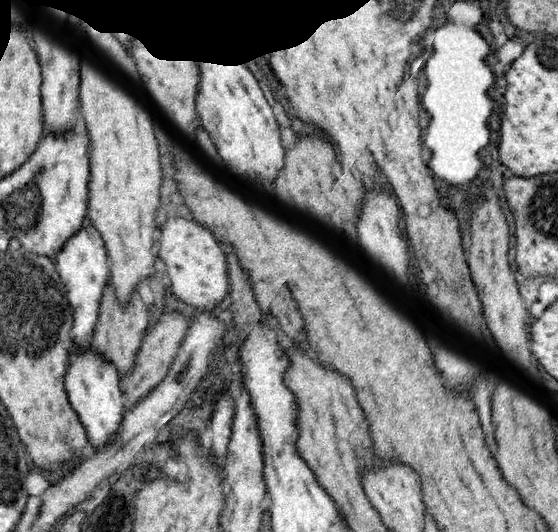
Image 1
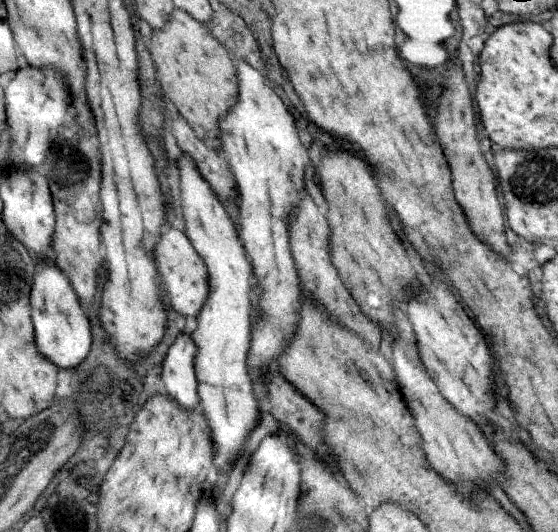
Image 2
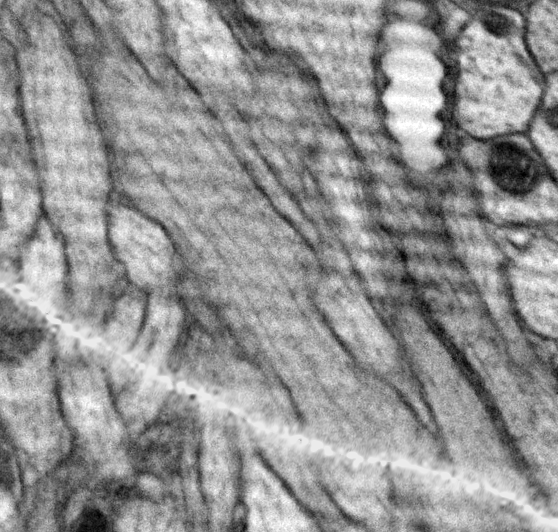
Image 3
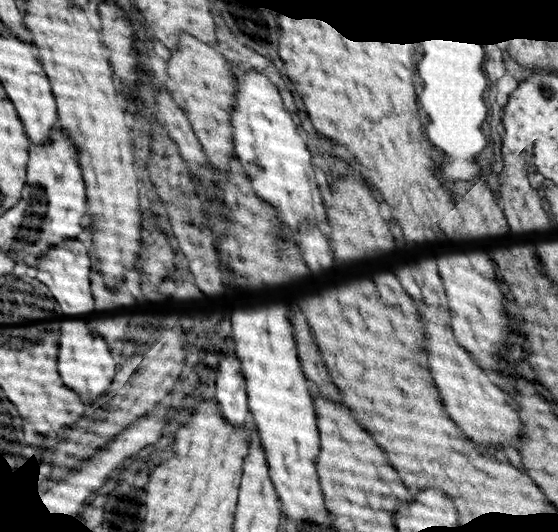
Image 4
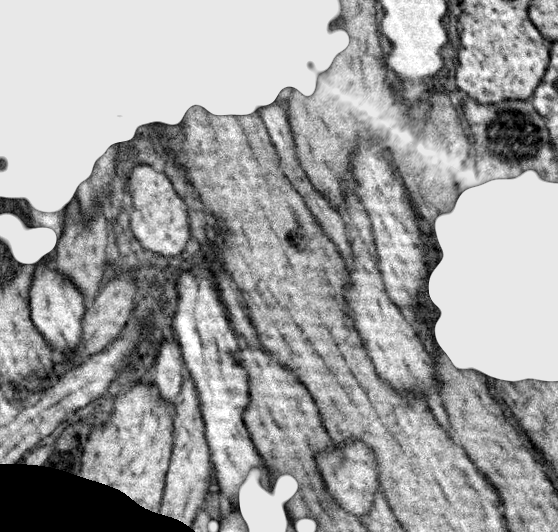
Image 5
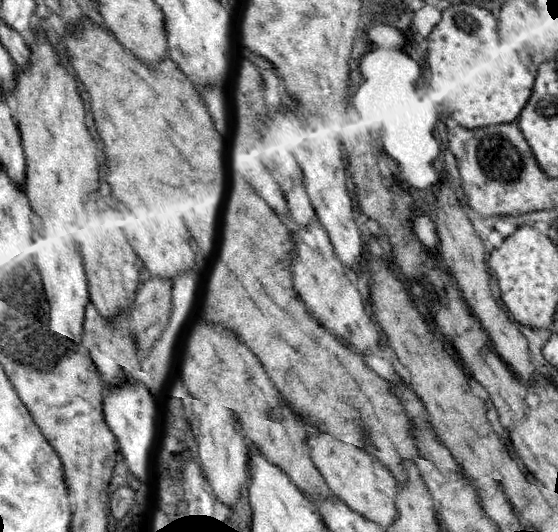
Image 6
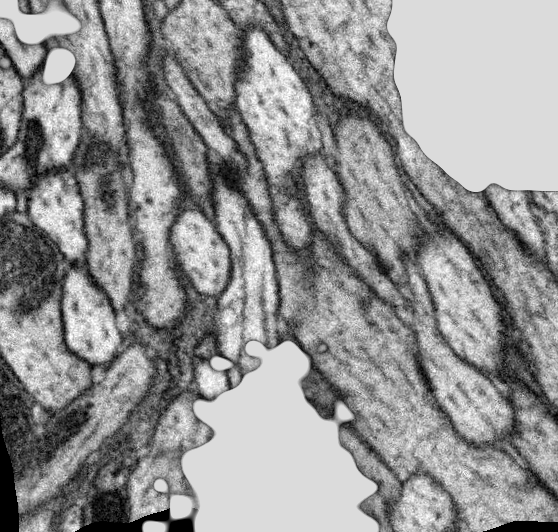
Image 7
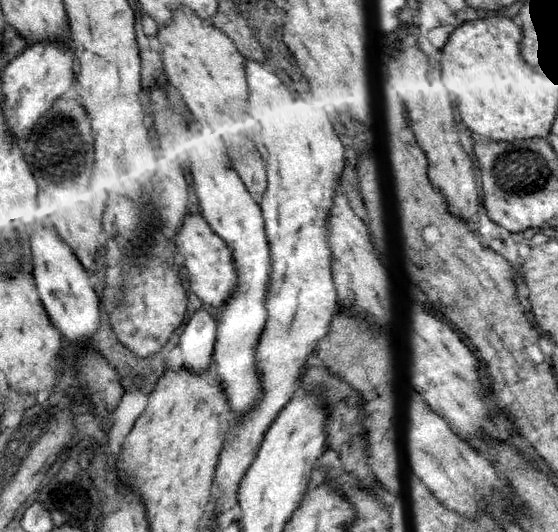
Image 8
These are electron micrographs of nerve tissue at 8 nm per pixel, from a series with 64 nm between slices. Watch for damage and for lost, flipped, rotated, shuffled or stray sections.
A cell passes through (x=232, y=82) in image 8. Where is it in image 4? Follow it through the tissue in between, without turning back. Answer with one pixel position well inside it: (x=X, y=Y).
(x=199, y=80)

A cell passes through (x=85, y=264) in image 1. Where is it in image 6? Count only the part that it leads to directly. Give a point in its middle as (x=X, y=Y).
(x=59, y=262)

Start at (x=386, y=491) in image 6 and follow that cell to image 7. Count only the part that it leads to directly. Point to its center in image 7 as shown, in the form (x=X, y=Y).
(x=423, y=515)

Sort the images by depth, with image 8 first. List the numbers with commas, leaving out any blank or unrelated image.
8, 2, 7, 4, 5, 1, 3, 6

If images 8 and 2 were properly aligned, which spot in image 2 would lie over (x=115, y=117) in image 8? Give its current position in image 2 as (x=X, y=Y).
(x=121, y=130)

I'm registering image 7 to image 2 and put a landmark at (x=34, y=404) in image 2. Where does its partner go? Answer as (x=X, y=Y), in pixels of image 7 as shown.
(x=65, y=393)

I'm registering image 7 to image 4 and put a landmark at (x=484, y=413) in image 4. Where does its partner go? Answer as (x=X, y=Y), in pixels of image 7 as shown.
(x=464, y=393)

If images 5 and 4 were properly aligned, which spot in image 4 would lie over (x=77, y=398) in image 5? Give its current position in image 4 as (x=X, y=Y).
(x=141, y=439)

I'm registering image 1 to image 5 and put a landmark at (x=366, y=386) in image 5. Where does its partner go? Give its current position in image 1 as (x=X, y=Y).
(x=427, y=412)

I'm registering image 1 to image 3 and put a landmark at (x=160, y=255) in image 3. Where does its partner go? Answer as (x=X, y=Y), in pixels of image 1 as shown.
(x=208, y=264)

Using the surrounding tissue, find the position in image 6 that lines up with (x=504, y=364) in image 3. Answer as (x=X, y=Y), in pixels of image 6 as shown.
(x=494, y=355)

